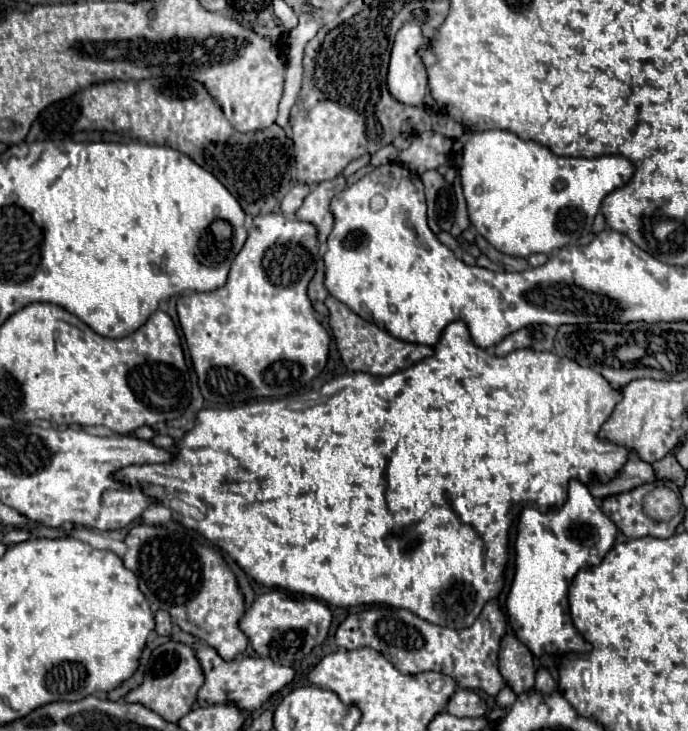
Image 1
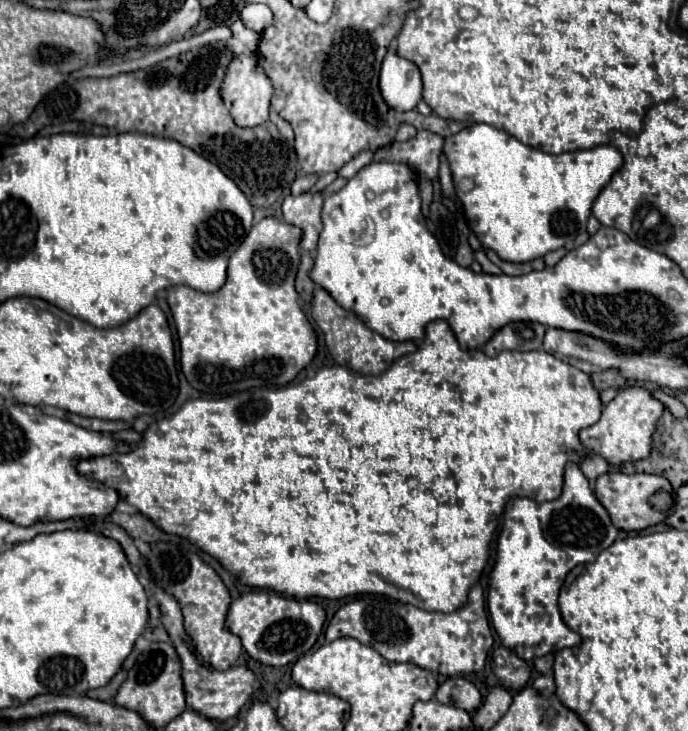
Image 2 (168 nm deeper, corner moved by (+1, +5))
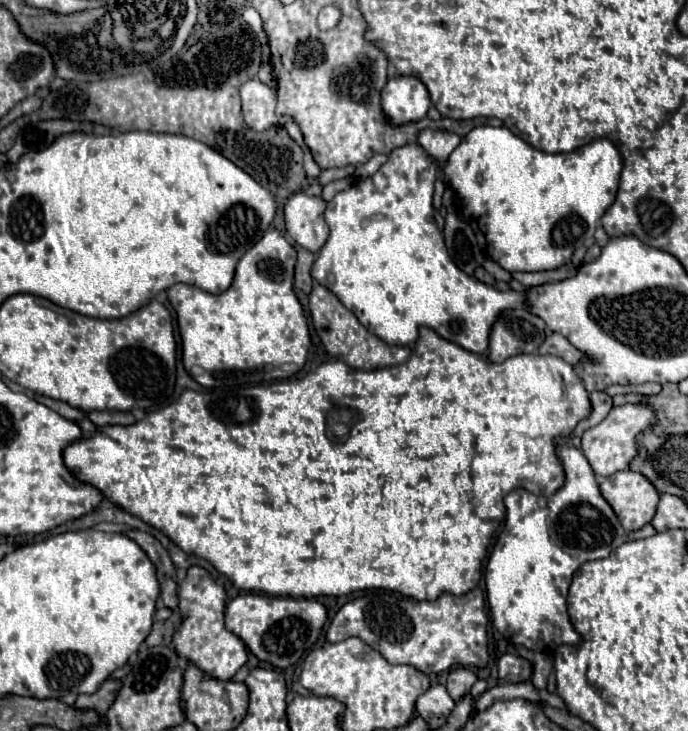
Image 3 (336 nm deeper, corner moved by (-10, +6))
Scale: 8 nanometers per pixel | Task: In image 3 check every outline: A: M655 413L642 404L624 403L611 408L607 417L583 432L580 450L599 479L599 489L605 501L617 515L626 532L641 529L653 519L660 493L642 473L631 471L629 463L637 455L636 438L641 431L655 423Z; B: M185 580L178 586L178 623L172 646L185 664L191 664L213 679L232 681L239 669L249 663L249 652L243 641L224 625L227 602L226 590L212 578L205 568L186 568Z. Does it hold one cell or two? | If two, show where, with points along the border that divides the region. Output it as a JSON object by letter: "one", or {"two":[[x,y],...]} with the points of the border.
{"A":{"two":[[628,468],[613,474],[599,479]]},"B":"one"}

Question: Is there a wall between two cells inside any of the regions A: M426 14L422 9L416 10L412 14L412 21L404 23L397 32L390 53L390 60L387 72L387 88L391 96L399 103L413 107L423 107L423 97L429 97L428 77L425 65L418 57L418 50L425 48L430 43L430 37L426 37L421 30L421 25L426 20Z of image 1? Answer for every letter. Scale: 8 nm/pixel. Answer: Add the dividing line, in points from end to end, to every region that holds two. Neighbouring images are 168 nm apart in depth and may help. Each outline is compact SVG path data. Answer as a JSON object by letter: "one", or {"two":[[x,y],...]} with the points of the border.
{"A":"one"}

